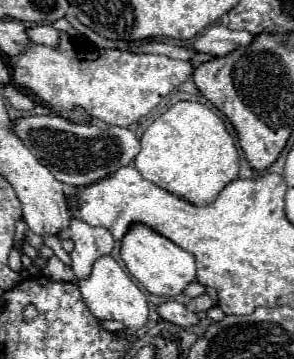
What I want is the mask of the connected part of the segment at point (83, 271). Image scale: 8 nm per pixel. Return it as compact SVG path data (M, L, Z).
M75 217L71 221L71 227L59 233L59 239L71 239L75 243L75 249L71 253L71 269L75 271L77 279L89 277L93 263L99 257L109 255L115 245L111 233L105 227L91 227Z

